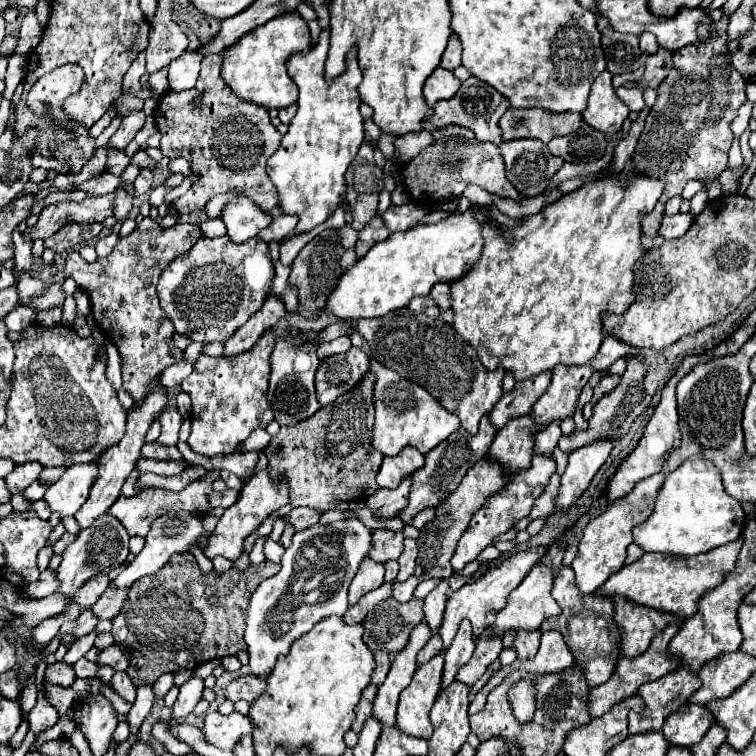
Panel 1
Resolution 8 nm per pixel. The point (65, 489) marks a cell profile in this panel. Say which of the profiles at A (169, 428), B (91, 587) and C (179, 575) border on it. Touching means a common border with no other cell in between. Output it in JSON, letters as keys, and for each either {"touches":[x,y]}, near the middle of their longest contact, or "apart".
{"A":"apart","B":"apart","C":"apart"}

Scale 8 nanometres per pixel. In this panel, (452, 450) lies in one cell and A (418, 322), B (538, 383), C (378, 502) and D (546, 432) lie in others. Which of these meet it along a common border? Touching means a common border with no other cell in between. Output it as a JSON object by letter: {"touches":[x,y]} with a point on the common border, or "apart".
{"A":{"touches":[477,427]},"B":{"touches":[492,422]},"C":{"touches":[408,493]},"D":"apart"}

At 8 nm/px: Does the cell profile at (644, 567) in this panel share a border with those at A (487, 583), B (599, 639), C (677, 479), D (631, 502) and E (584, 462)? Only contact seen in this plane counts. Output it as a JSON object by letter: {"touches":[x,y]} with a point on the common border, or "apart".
{"A":"apart","B":{"touches":[603,595]},"C":{"touches":[694,554]},"D":{"touches":[608,577]},"E":"apart"}

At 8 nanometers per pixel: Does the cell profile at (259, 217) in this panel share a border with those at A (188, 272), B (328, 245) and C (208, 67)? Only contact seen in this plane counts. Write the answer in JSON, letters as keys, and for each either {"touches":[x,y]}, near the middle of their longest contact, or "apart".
{"A":{"touches":[241,241]},"B":"apart","C":{"touches":[255,202]}}

